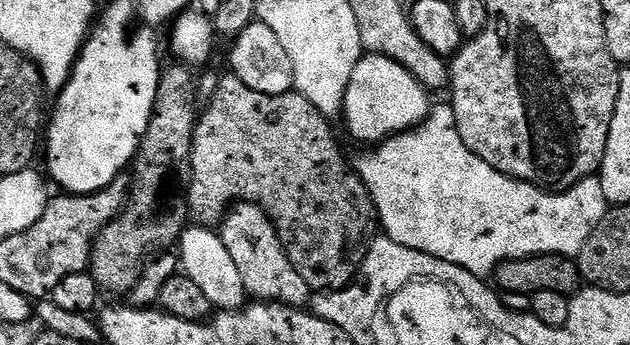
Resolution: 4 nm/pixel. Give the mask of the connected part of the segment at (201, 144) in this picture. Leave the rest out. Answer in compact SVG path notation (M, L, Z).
M225 75L219 77L219 86L214 95L206 102L207 110L202 110L195 127L195 136L191 139L191 183L187 186L187 207L190 216L194 218L200 226L215 227L222 222L225 214L231 206L241 202L248 201L251 205L259 205L269 215L269 219L275 224L275 230L279 232L281 243L301 279L313 291L330 291L333 289L346 289L348 285L356 280L357 274L362 270L363 261L367 258L367 252L371 242L377 236L377 226L379 225L379 212L375 209L373 199L365 187L365 183L355 171L355 166L343 154L343 149L339 146L339 141L335 138L335 133L331 130L332 122L309 103L297 92L282 93L281 95L265 95L261 91L253 91L253 87L245 87L241 79L234 75Z

